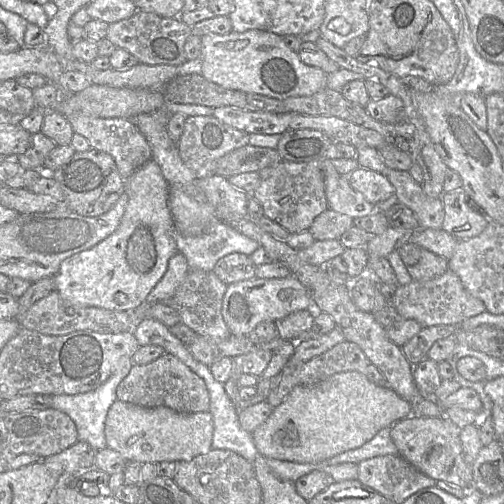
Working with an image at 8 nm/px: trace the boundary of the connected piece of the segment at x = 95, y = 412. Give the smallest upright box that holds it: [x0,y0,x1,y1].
[51,356,133,451]

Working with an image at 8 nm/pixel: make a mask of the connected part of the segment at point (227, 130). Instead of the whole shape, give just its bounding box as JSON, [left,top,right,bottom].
[177,116,249,179]

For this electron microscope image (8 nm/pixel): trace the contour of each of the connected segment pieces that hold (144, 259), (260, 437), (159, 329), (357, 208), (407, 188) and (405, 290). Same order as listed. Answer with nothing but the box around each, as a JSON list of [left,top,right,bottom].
[[53,159,178,313],[252,371,412,463],[132,318,211,384],[325,176,375,219],[385,169,444,230],[393,270,486,327]]

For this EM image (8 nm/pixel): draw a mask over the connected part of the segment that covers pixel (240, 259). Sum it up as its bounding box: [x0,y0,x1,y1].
[213,253,256,285]

